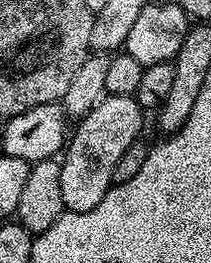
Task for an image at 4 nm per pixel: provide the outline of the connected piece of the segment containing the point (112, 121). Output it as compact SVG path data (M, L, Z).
M107 95L87 114L78 118L76 125L79 126L76 129L74 126L61 157L61 199L64 210L73 213L93 211L93 207L97 207L97 203L105 199L105 195L111 190L113 184L113 171L117 167L117 159L121 159L121 155L125 155L125 151L129 151L129 147L140 140L142 133L139 132L143 129L143 116L145 116L145 110L134 97Z

